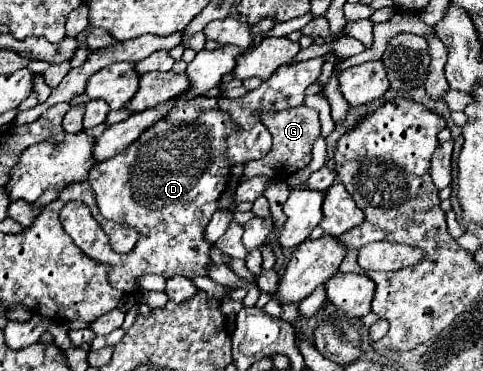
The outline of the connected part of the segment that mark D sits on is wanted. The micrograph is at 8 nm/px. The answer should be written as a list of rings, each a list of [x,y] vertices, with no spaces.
[[[195,96],[189,100],[177,100],[175,106],[169,110],[169,114],[163,116],[153,126],[149,126],[125,152],[119,152],[111,160],[95,164],[89,170],[87,182],[93,188],[93,194],[97,198],[97,206],[99,206],[101,214],[109,220],[123,222],[123,224],[129,224],[131,228],[137,228],[139,244],[127,254],[113,252],[109,246],[109,236],[101,230],[97,220],[91,216],[87,204],[83,204],[83,202],[67,202],[65,208],[61,208],[61,224],[63,224],[63,230],[73,238],[73,242],[79,246],[79,250],[85,256],[109,266],[107,280],[113,288],[131,292],[135,288],[135,280],[143,274],[159,274],[163,278],[169,278],[175,274],[181,274],[187,278],[207,274],[205,266],[209,262],[211,244],[203,240],[203,232],[205,232],[205,226],[209,224],[213,212],[217,210],[219,196],[227,188],[231,164],[227,162],[225,142],[231,136],[231,132],[235,132],[235,130],[237,130],[237,124],[231,120],[231,116],[227,112],[223,112],[219,108],[217,98]]]

